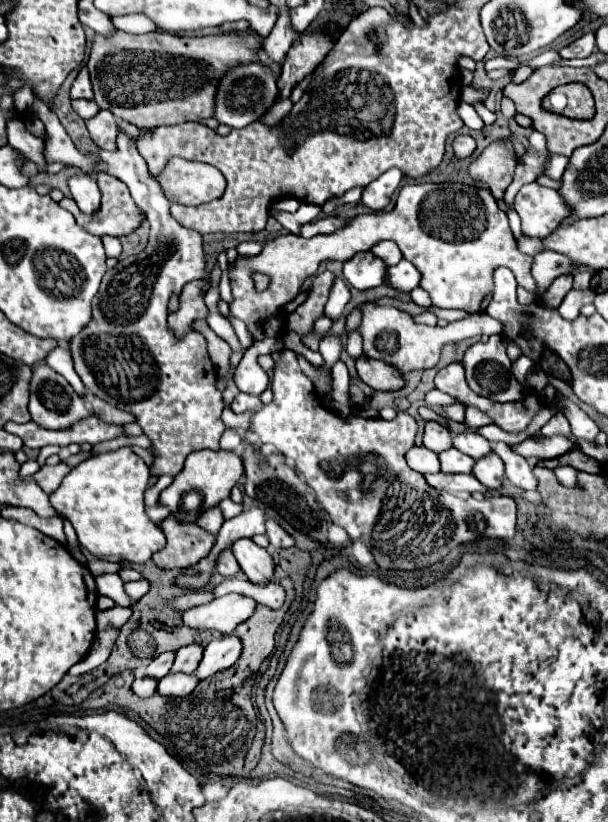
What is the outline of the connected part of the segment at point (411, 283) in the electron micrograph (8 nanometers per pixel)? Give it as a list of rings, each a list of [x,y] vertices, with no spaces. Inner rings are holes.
[[[401,258],[399,264],[389,266],[387,274],[389,274],[389,286],[401,294],[409,294],[421,282],[419,270],[405,258]]]

